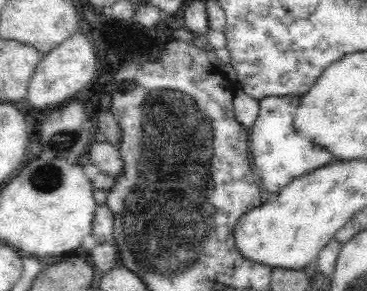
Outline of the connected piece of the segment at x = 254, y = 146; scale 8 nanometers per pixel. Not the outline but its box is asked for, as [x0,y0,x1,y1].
[249,95,334,193]

